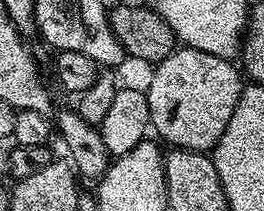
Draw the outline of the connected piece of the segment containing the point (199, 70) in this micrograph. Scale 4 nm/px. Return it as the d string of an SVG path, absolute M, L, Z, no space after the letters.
M178 47L166 59L155 62L156 70L146 84L146 92L151 128L161 142L169 141L169 146L178 149L215 149L238 107L240 92L246 87L241 70L232 64L229 58L187 47Z

